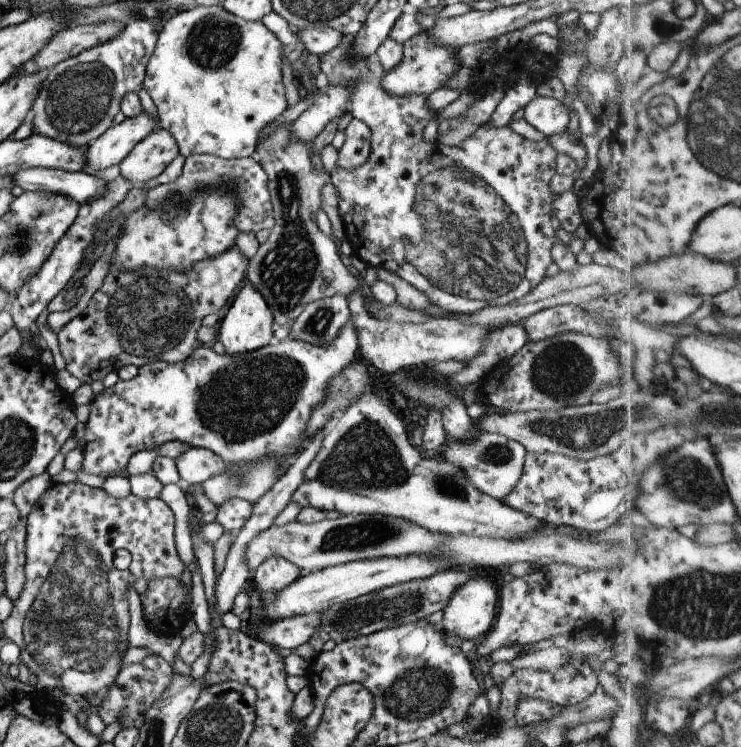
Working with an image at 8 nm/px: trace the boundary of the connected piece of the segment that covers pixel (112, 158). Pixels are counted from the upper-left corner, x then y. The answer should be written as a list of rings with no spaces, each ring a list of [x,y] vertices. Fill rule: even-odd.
[[[144,110],[138,116],[126,118],[124,122],[117,126],[112,126],[102,137],[94,140],[85,150],[84,168],[92,168],[94,171],[104,170],[108,167],[118,165],[126,156],[136,147],[138,142],[141,142],[146,136],[149,136],[153,131],[160,126],[158,118],[150,117],[149,113]]]

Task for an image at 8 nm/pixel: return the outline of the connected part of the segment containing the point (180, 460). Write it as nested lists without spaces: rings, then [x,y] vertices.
[[[190,447],[187,452],[174,460],[181,484],[188,487],[202,485],[206,480],[223,474],[228,464],[214,452],[201,447]]]

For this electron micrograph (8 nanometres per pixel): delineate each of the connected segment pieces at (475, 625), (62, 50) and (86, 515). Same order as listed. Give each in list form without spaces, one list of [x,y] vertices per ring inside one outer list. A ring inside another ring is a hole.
[[[479,571],[469,572],[469,580],[451,597],[449,604],[443,609],[444,619],[440,626],[446,635],[456,635],[463,639],[476,641],[490,632],[494,620],[495,600],[498,594],[487,578]]]
[[[111,21],[88,27],[66,27],[57,33],[34,59],[26,62],[24,69],[30,73],[49,70],[61,61],[81,54],[85,49],[111,40],[124,28],[124,24]]]
[[[78,481],[69,484],[52,483],[42,497],[32,506],[31,512],[27,515],[27,530],[25,539],[25,582],[22,593],[19,598],[13,602],[12,614],[6,621],[2,621],[2,634],[4,634],[3,643],[12,642],[20,648],[20,661],[23,662],[30,673],[35,673],[37,678],[41,679],[42,688],[50,692],[51,688],[58,688],[63,694],[58,700],[60,710],[69,711],[77,716],[82,711],[88,711],[91,708],[91,699],[104,694],[112,687],[118,674],[121,672],[121,659],[124,655],[124,648],[130,648],[129,644],[129,601],[127,593],[133,586],[134,581],[144,578],[147,582],[153,579],[162,579],[173,577],[180,579],[182,574],[188,569],[178,555],[176,549],[175,529],[176,518],[174,512],[158,497],[154,499],[137,498],[130,494],[126,498],[115,498],[114,494],[101,490],[101,488],[90,488]],[[127,549],[132,555],[132,563],[126,570],[118,570],[114,567],[114,556],[116,550]]]

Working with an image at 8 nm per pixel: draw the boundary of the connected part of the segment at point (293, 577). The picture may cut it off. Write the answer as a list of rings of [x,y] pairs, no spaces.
[[[273,557],[266,560],[255,571],[253,579],[254,590],[264,593],[282,591],[291,583],[294,583],[301,574],[304,574],[298,566],[291,564],[281,557]]]

